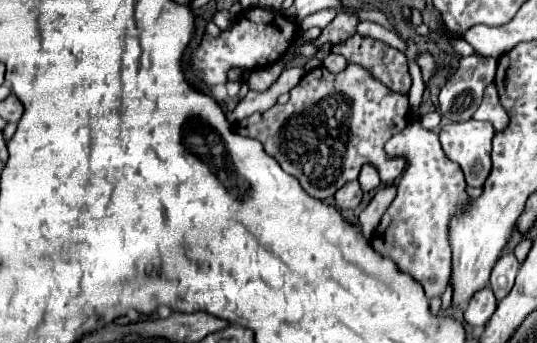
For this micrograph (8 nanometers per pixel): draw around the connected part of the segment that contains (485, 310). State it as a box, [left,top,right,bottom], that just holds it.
[465,287,497,327]

